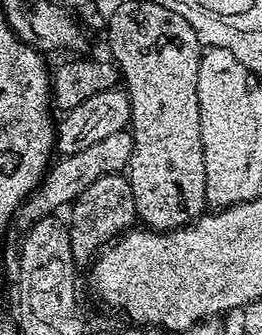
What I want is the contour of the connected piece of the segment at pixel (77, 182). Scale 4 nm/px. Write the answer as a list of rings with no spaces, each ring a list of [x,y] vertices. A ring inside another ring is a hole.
[[[129,130],[120,133],[112,133],[93,145],[88,145],[80,153],[61,156],[55,160],[46,170],[45,177],[38,184],[32,194],[18,208],[16,221],[24,229],[34,225],[38,220],[53,216],[60,207],[73,204],[80,194],[88,189],[89,185],[98,181],[102,176],[116,175],[125,172],[129,168],[132,149],[134,148],[134,137]]]

